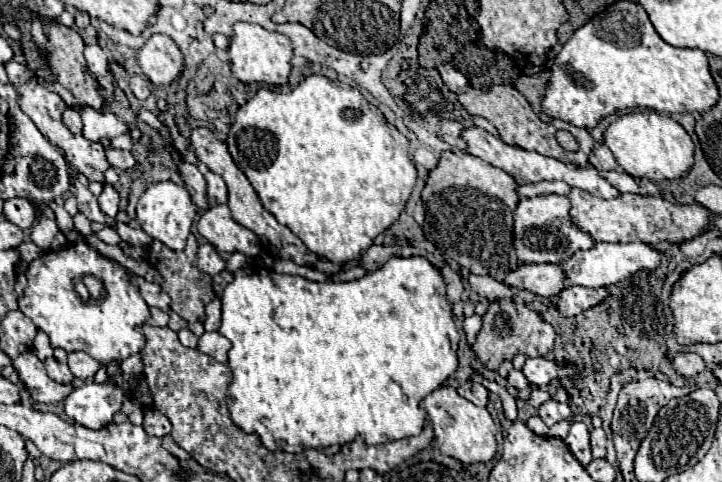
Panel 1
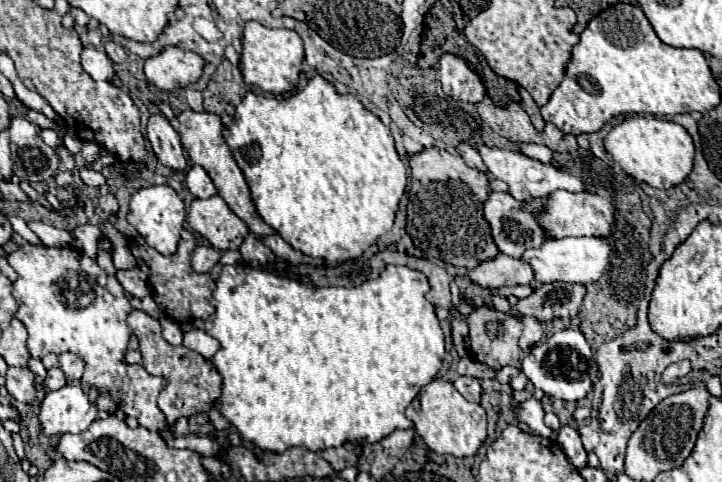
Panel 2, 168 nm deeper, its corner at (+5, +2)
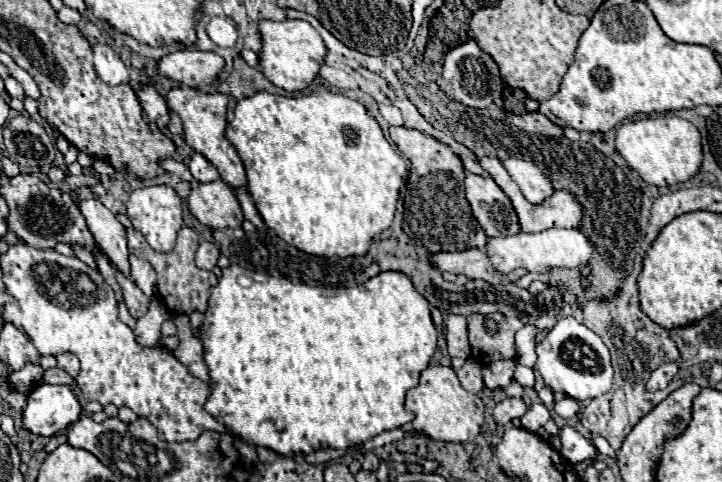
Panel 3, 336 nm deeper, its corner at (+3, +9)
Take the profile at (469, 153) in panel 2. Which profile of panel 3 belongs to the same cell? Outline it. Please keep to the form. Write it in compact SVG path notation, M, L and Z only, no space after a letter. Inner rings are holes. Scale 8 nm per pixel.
M484 155L484 157L478 159L478 163L490 173L490 177L498 183L498 187L500 187L500 189L508 195L508 199L512 201L512 205L514 205L514 209L516 209L516 213L518 213L518 219L520 219L520 229L522 229L522 233L540 233L540 231L550 229L550 227L566 227L566 229L570 229L570 227L580 227L582 217L584 217L584 205L582 205L582 203L576 199L576 195L572 195L570 191L558 189L558 191L554 191L554 195L550 195L544 203L532 205L532 203L528 203L528 201L524 199L524 195L520 193L518 185L510 179L510 175L508 175L506 169L502 167L500 159L492 159L490 155Z

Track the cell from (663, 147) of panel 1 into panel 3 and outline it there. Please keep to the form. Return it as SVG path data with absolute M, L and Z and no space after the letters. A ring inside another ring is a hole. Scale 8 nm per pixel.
M676 115L670 117L644 117L638 121L628 121L618 127L616 151L624 157L628 167L638 171L638 175L656 187L670 187L688 181L698 173L702 163L702 145L698 129Z

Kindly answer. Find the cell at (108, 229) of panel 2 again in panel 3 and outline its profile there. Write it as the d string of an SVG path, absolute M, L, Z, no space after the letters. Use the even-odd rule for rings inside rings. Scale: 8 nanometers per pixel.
M130 255L130 267L132 267L130 279L142 289L142 293L148 299L152 299L156 295L156 273L152 271L152 265L136 255Z

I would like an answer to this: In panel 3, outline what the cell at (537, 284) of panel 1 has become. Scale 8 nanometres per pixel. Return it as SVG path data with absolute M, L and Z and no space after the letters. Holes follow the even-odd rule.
M468 249L468 251L458 251L458 253L436 253L432 255L432 265L440 271L448 271L454 275L462 273L470 279L482 279L492 285L514 283L516 279L528 273L524 269L516 269L508 275L502 275L492 267L492 263L488 263L488 253L480 249Z

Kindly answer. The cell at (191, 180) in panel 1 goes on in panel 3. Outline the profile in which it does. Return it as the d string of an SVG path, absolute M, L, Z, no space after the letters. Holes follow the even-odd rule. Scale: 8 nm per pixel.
M142 87L142 91L138 93L138 101L142 103L148 119L152 123L156 121L160 131L166 131L168 123L170 123L170 113L168 113L164 97L160 97L154 87Z

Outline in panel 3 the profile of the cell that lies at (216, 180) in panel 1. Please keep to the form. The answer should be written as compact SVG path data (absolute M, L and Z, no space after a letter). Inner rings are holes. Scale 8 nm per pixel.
M194 153L194 155L192 155L188 167L190 167L192 177L194 177L198 183L210 183L210 181L216 181L216 179L218 179L216 167L214 167L204 155L200 155L200 153Z

